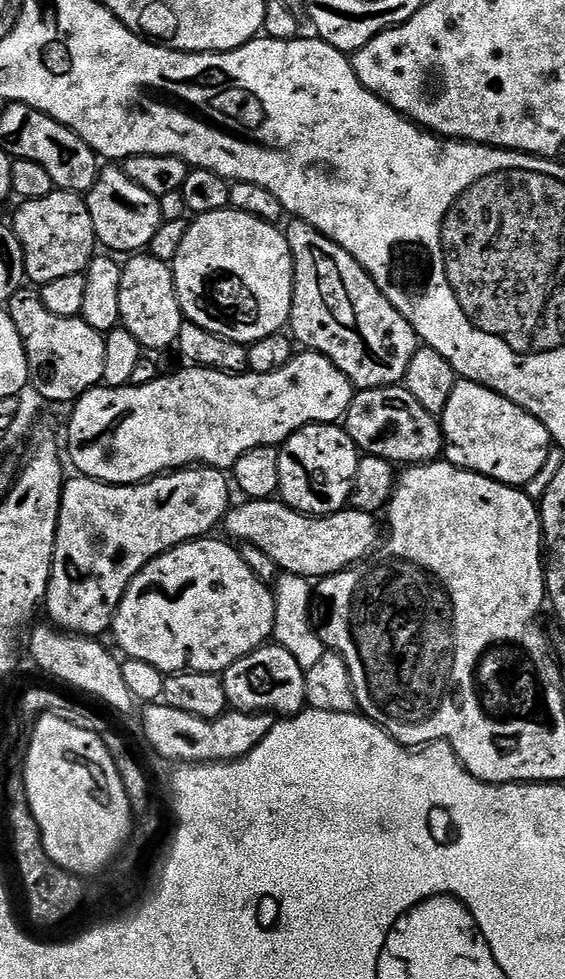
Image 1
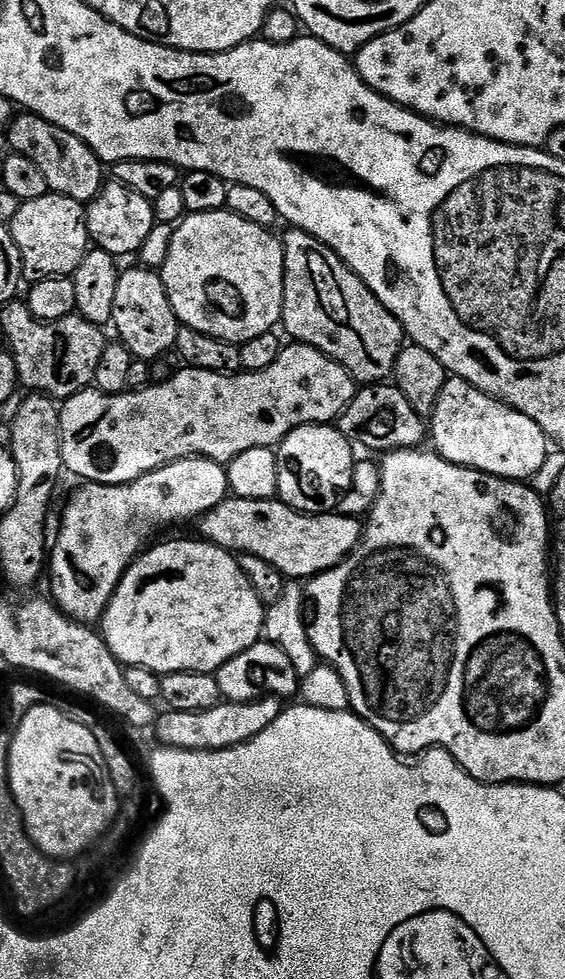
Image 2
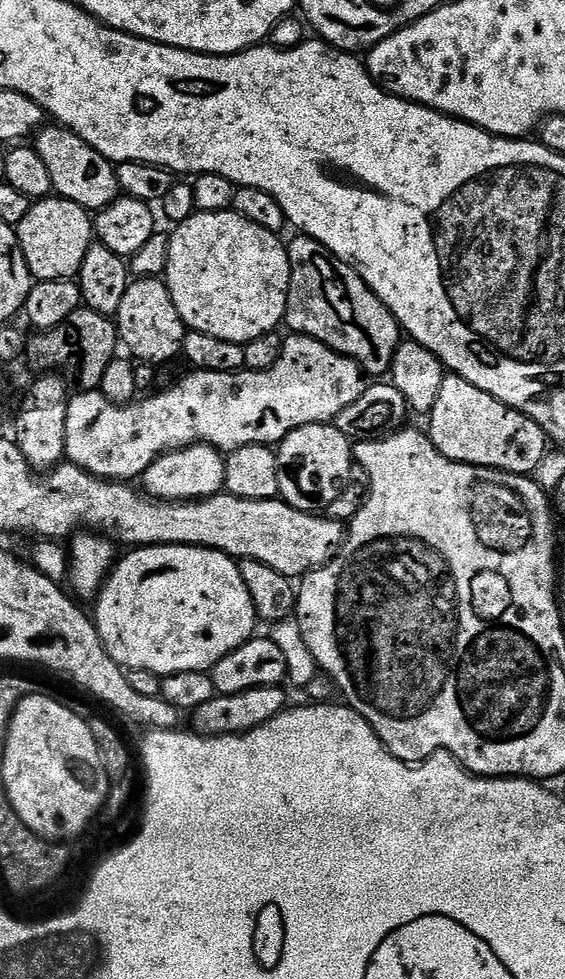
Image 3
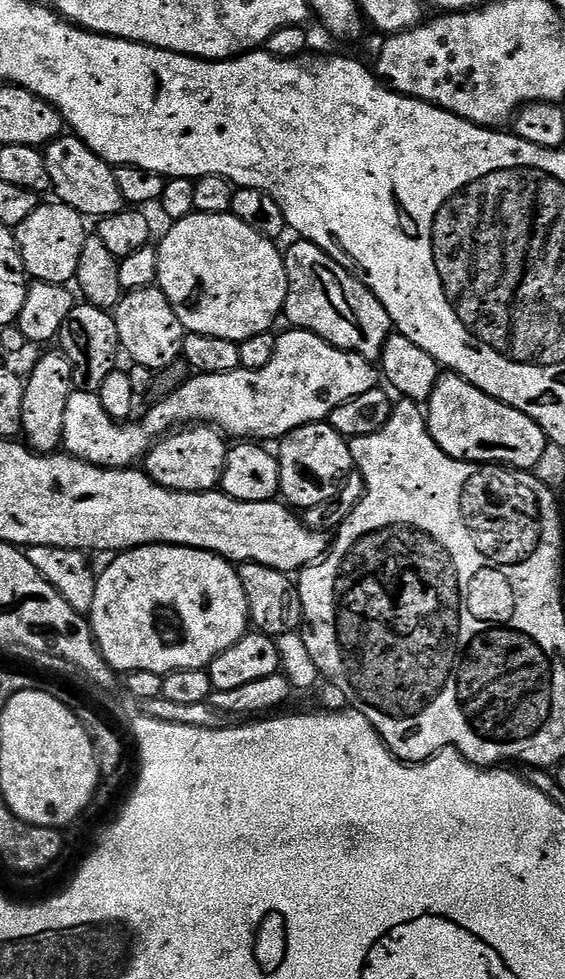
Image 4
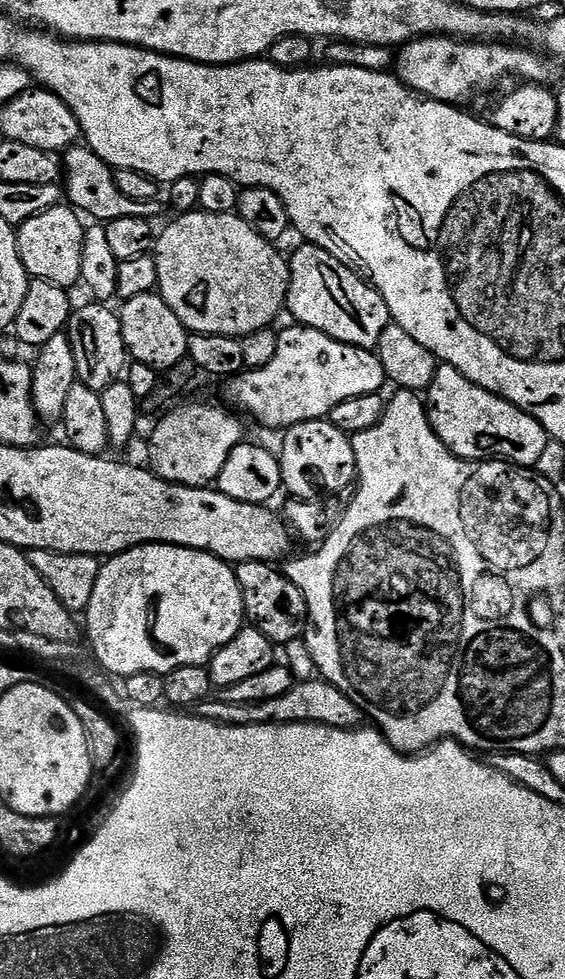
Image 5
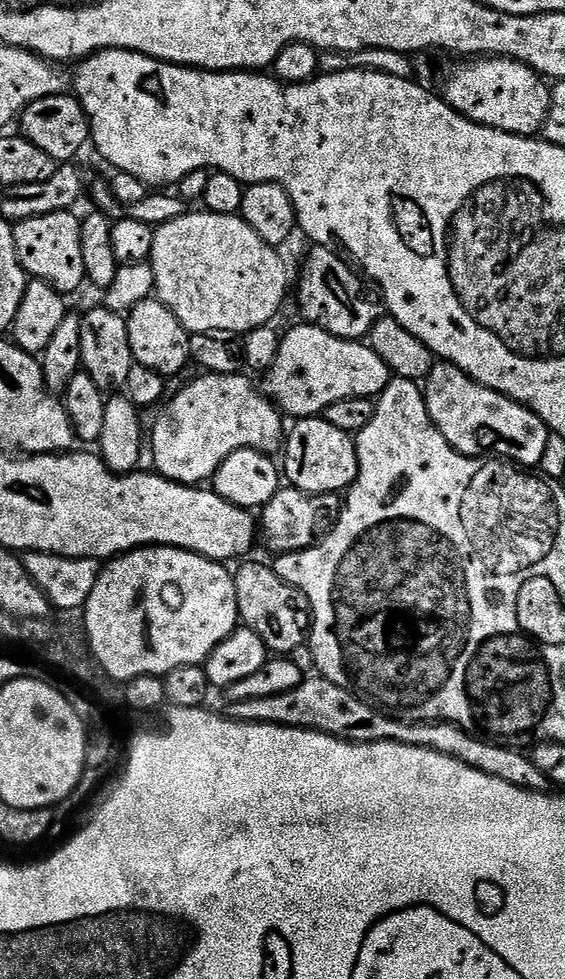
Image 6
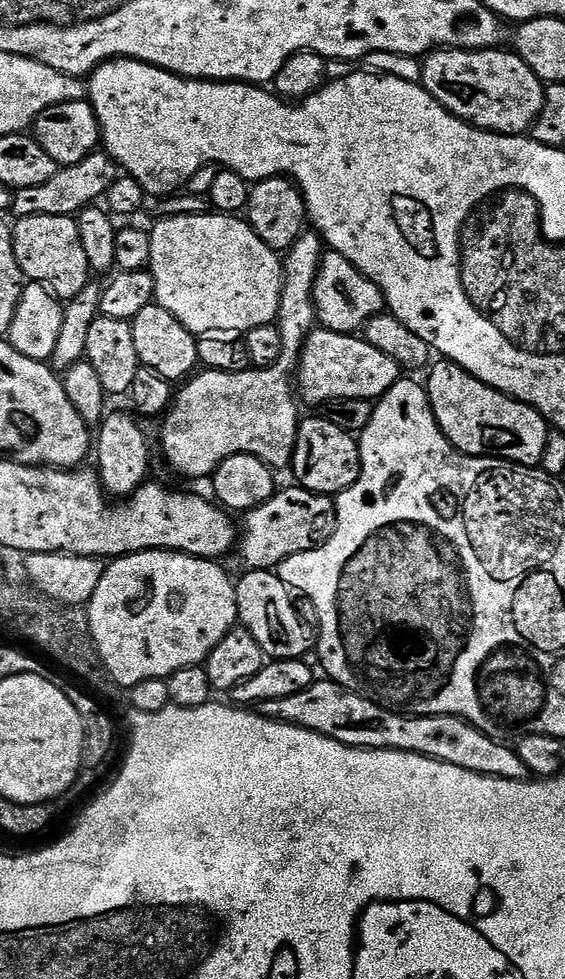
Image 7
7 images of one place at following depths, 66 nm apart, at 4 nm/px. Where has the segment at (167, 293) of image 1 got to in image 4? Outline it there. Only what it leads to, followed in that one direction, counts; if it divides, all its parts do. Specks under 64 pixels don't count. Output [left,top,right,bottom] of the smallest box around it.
[114,286,186,370]

